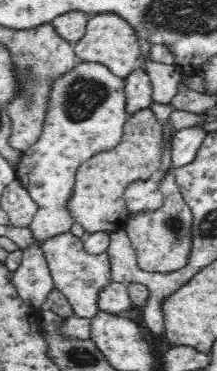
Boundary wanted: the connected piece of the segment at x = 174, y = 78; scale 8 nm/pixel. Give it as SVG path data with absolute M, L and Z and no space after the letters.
M150 54L144 57L143 63L151 79L151 101L158 105L172 103L181 80L181 73L177 65L165 65L160 61L155 61Z

